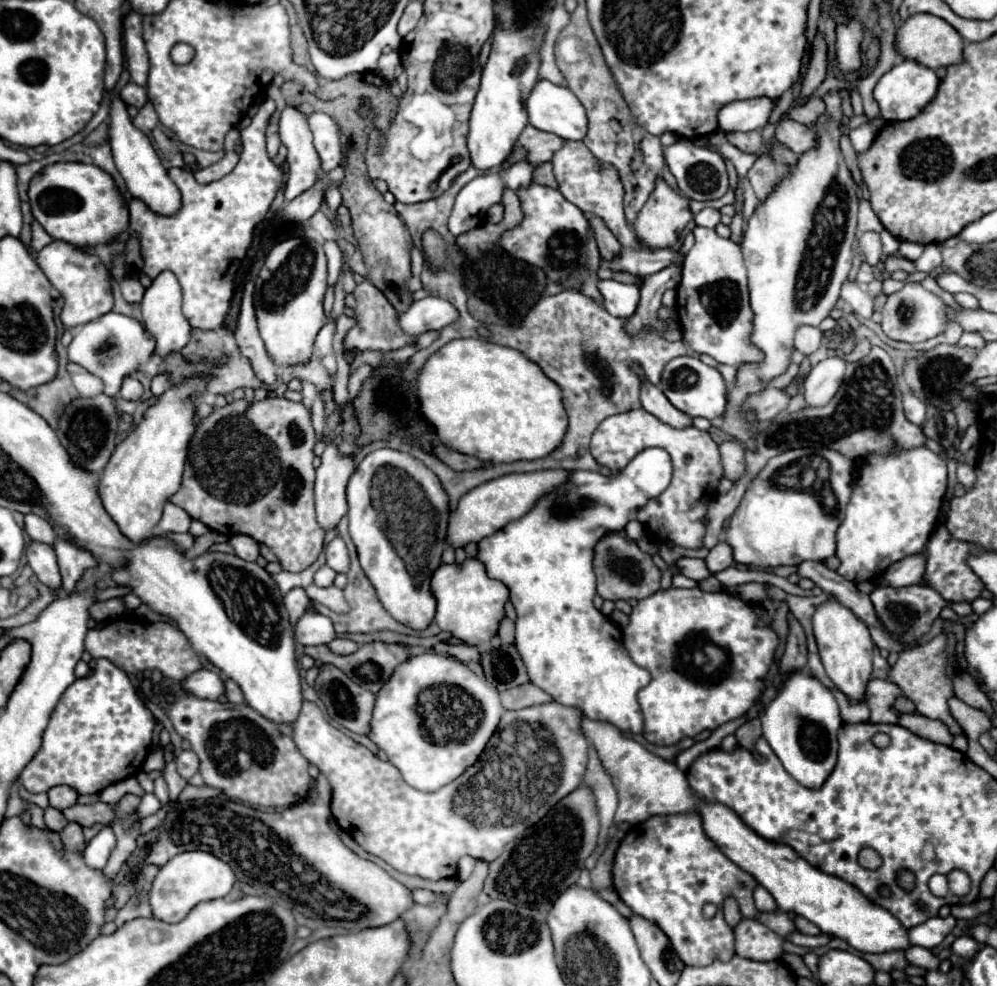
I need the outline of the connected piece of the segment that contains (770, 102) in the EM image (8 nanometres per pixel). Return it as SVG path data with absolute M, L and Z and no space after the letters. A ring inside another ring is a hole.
M755 97L755 99L729 103L719 111L719 129L727 133L763 129L775 105L777 99L769 99L769 97Z

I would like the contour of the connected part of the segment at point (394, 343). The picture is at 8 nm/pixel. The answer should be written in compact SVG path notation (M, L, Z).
M369 281L359 283L353 291L353 297L357 301L355 327L351 327L351 331L345 337L345 347L347 349L355 347L359 351L367 351L367 349L393 351L393 349L401 349L405 345L415 345L417 343L417 337L407 337L407 333L403 333L403 329L399 329L395 309L387 301L387 297L379 289L375 289L375 285L371 285Z

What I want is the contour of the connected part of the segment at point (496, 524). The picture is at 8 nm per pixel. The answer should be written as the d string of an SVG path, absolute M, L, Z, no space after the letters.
M543 469L531 473L509 473L481 483L459 501L455 511L451 511L445 543L453 547L463 547L469 541L481 541L483 537L497 533L499 529L503 529L503 525L523 517L523 513L527 513L531 505L535 505L535 501L543 497L543 493L551 493L551 489L555 489L555 485L563 485L567 477L571 477L571 471L567 469Z

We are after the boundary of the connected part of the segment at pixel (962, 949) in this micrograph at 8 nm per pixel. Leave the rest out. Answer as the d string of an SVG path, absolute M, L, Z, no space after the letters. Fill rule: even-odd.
M959 937L953 945L951 945L951 951L963 959L971 959L975 957L975 953L979 951L979 943L973 939L973 937Z

